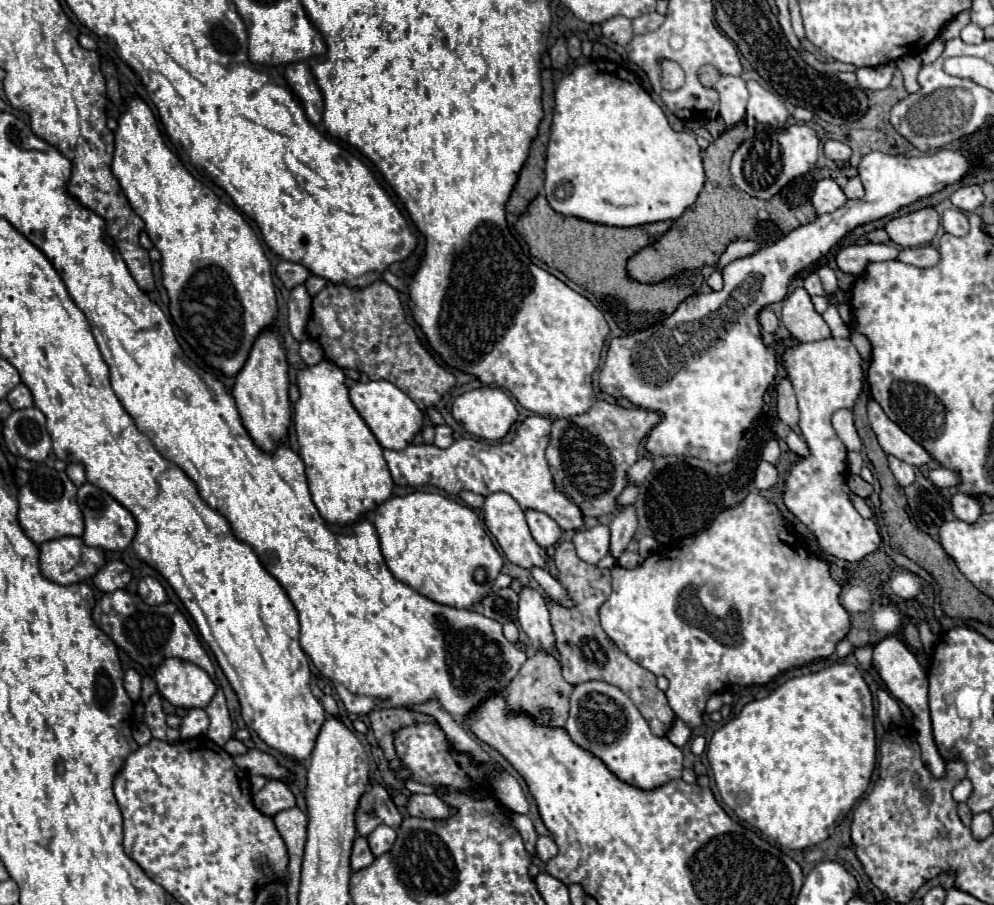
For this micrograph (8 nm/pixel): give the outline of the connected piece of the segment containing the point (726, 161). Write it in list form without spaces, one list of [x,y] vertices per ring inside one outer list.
[[[740,123],[710,143],[710,147],[702,153],[706,185],[700,191],[696,205],[686,209],[684,215],[674,221],[672,229],[662,235],[662,239],[644,247],[640,253],[636,253],[628,261],[628,275],[632,279],[640,283],[660,283],[684,269],[698,269],[698,267],[704,267],[706,263],[714,267],[720,255],[726,251],[726,247],[736,239],[750,239],[750,241],[766,245],[766,243],[774,243],[782,239],[784,235],[788,235],[800,225],[792,209],[780,197],[762,201],[734,187],[729,171],[732,153],[748,137],[750,135],[748,135],[746,125]]]

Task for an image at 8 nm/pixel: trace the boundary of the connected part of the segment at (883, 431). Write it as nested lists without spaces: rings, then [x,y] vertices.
[[[876,401],[868,403],[868,423],[874,429],[884,453],[894,455],[910,465],[924,465],[932,461],[926,449],[908,437],[894,421],[890,421]]]

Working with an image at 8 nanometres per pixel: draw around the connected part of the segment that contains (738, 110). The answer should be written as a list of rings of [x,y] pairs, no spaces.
[[[702,67],[700,79],[702,83],[706,83],[708,87],[714,87],[720,93],[720,115],[726,127],[732,127],[744,119],[748,89],[742,77],[732,77],[732,75],[724,77],[724,75],[718,75],[714,67]]]

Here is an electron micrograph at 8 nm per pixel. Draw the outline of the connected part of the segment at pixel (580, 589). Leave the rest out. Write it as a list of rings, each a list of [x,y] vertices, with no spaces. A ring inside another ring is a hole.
[[[564,541],[556,547],[554,563],[558,569],[558,581],[564,585],[564,589],[568,591],[568,597],[574,603],[574,607],[564,607],[556,601],[550,601],[552,627],[558,639],[558,653],[560,653],[564,679],[570,685],[578,685],[586,681],[604,681],[604,683],[620,687],[634,701],[642,717],[648,721],[652,733],[656,737],[664,737],[676,719],[664,691],[656,687],[656,677],[648,669],[632,661],[626,653],[622,653],[614,645],[614,641],[604,633],[598,619],[598,609],[612,591],[610,569],[598,569],[596,565],[590,565],[578,559],[574,545],[570,541]]]

